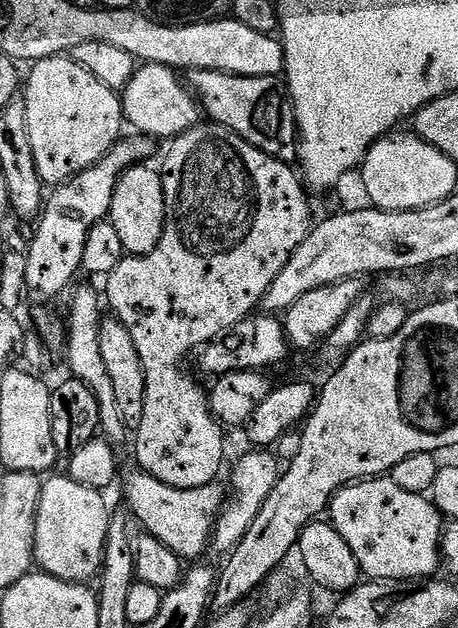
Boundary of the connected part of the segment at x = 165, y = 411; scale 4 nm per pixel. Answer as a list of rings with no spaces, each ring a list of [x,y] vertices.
[[[202,122],[197,125],[196,128],[189,128],[182,136],[173,137],[171,143],[168,145],[169,153],[165,156],[165,168],[163,167],[163,190],[165,191],[165,232],[159,238],[159,246],[155,250],[151,250],[146,256],[131,256],[126,255],[124,260],[119,262],[119,266],[115,266],[115,270],[111,270],[108,274],[107,279],[104,281],[105,292],[103,288],[103,296],[107,301],[107,308],[109,308],[112,315],[117,321],[121,323],[127,330],[127,334],[131,334],[132,341],[135,342],[135,350],[139,352],[139,358],[143,362],[143,370],[145,371],[145,401],[143,402],[143,418],[141,419],[141,425],[135,430],[135,436],[137,436],[137,464],[136,467],[140,471],[147,473],[148,476],[154,476],[159,482],[163,482],[167,486],[172,488],[198,488],[199,486],[207,486],[208,484],[214,483],[218,479],[217,475],[221,472],[221,463],[225,460],[225,435],[227,435],[226,429],[220,422],[213,417],[213,413],[209,411],[209,398],[206,389],[200,388],[191,377],[185,373],[185,368],[181,363],[185,359],[192,357],[200,348],[207,342],[211,342],[215,338],[219,338],[225,332],[229,332],[233,327],[239,322],[249,319],[250,316],[254,315],[261,308],[261,300],[267,294],[267,290],[271,286],[271,282],[275,282],[275,278],[279,278],[279,270],[283,270],[283,266],[287,266],[287,262],[291,258],[291,254],[295,254],[297,247],[303,242],[303,238],[307,238],[311,227],[311,219],[309,220],[309,196],[307,193],[301,189],[301,184],[303,185],[303,180],[296,171],[292,172],[290,165],[284,160],[276,160],[271,158],[267,154],[263,154],[263,150],[259,150],[255,146],[251,146],[243,138],[239,138],[239,134],[235,134],[231,130],[221,127],[219,124],[214,124],[212,122]]]

